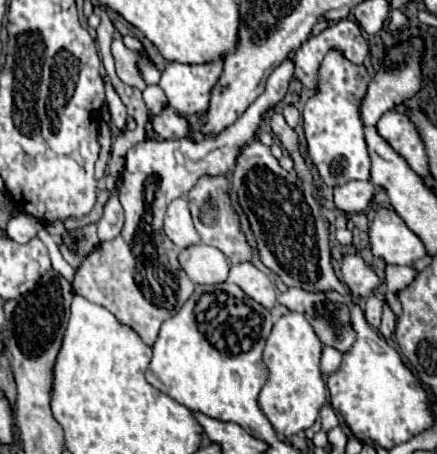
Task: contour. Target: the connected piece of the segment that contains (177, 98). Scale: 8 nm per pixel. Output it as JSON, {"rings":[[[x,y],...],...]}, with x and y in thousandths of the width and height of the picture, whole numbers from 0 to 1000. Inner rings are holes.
{"rings":[[[510,130],[460,143],[382,139],[368,161],[364,192],[387,218],[387,236],[414,249],[469,249],[478,231],[478,200],[510,156]]]}

